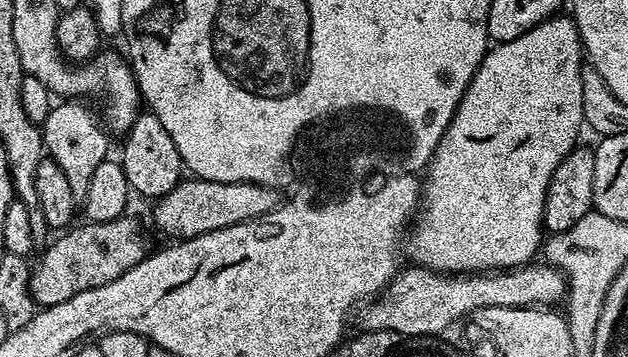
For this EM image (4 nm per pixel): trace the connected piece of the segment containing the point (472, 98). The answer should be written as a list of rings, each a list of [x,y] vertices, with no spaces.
[[[555,17],[538,23],[532,29],[520,33],[507,43],[498,43],[491,46],[486,56],[480,61],[440,145],[436,145],[436,153],[424,171],[424,186],[420,191],[420,218],[408,231],[408,255],[414,258],[417,266],[428,270],[445,272],[452,276],[462,276],[471,273],[506,272],[513,268],[527,266],[539,254],[544,243],[544,201],[548,193],[548,185],[552,181],[552,173],[556,173],[556,165],[568,157],[568,153],[579,146],[578,134],[584,131],[584,85],[582,84],[582,69],[584,66],[584,48],[578,26],[573,18]]]

